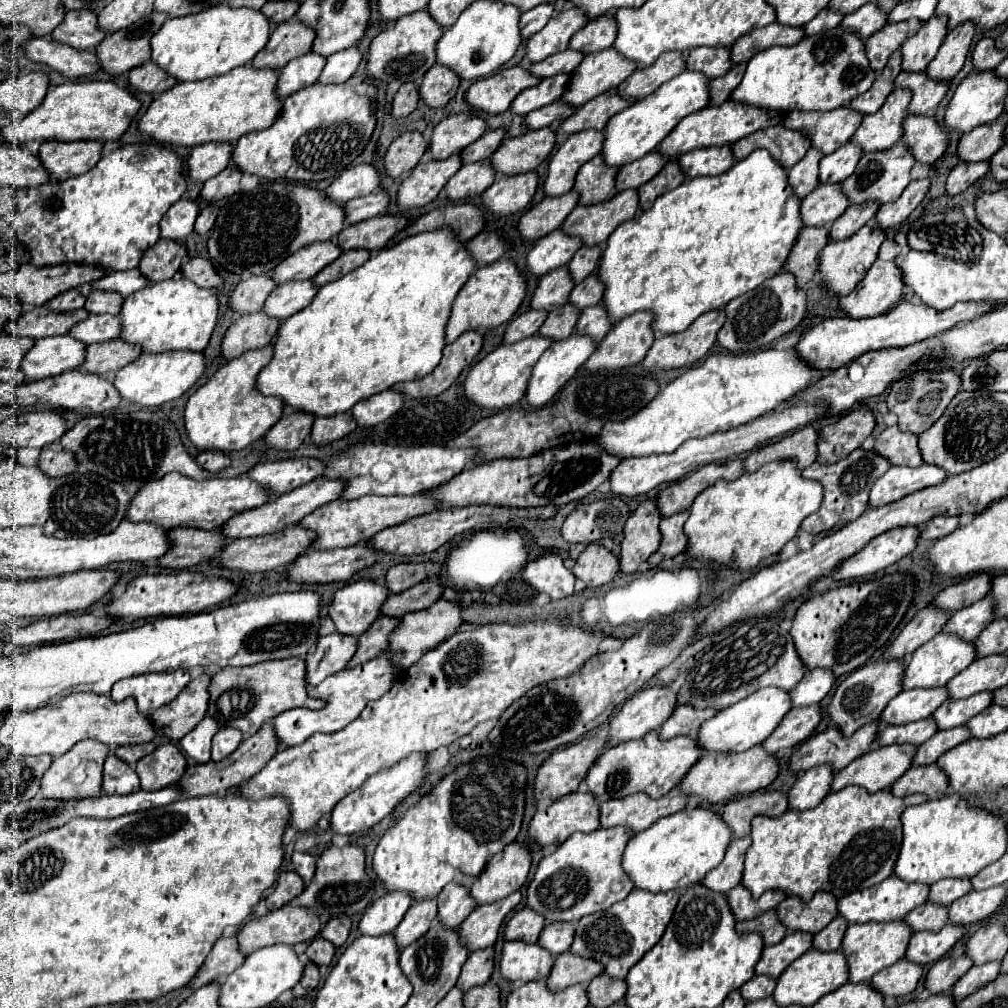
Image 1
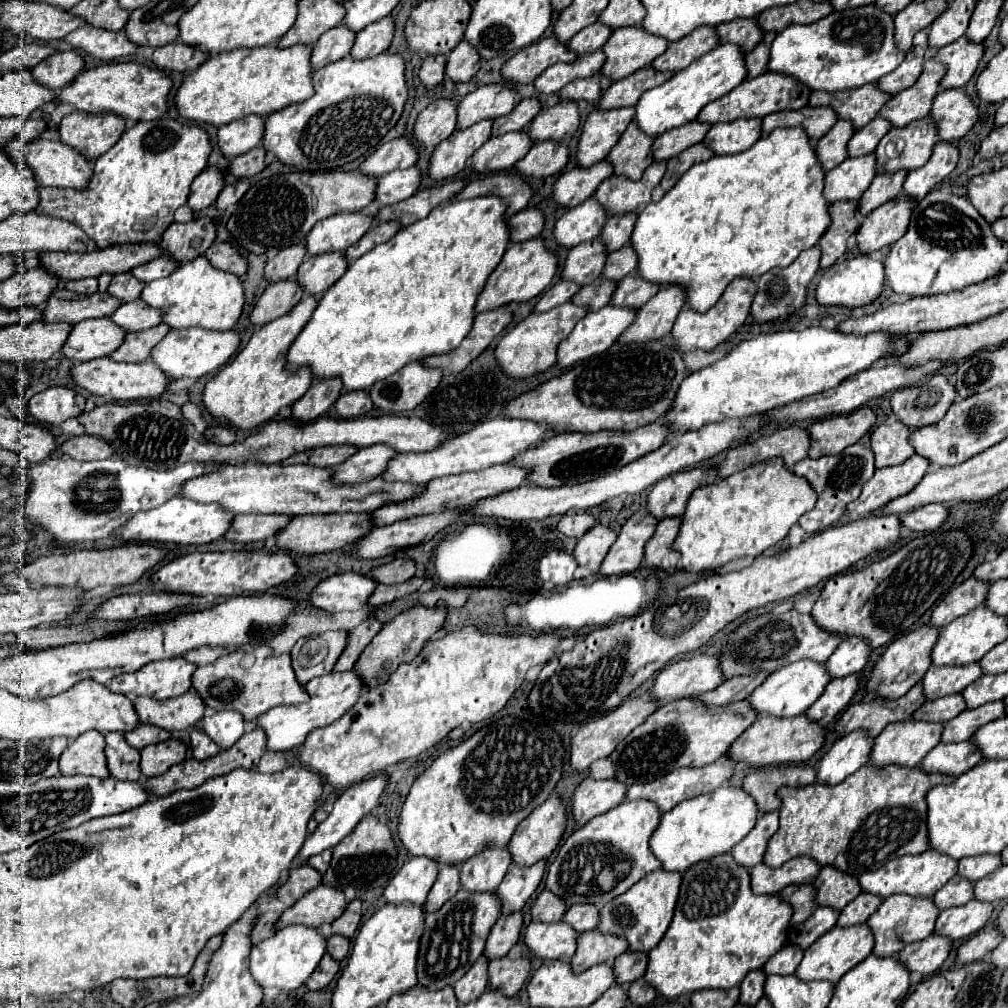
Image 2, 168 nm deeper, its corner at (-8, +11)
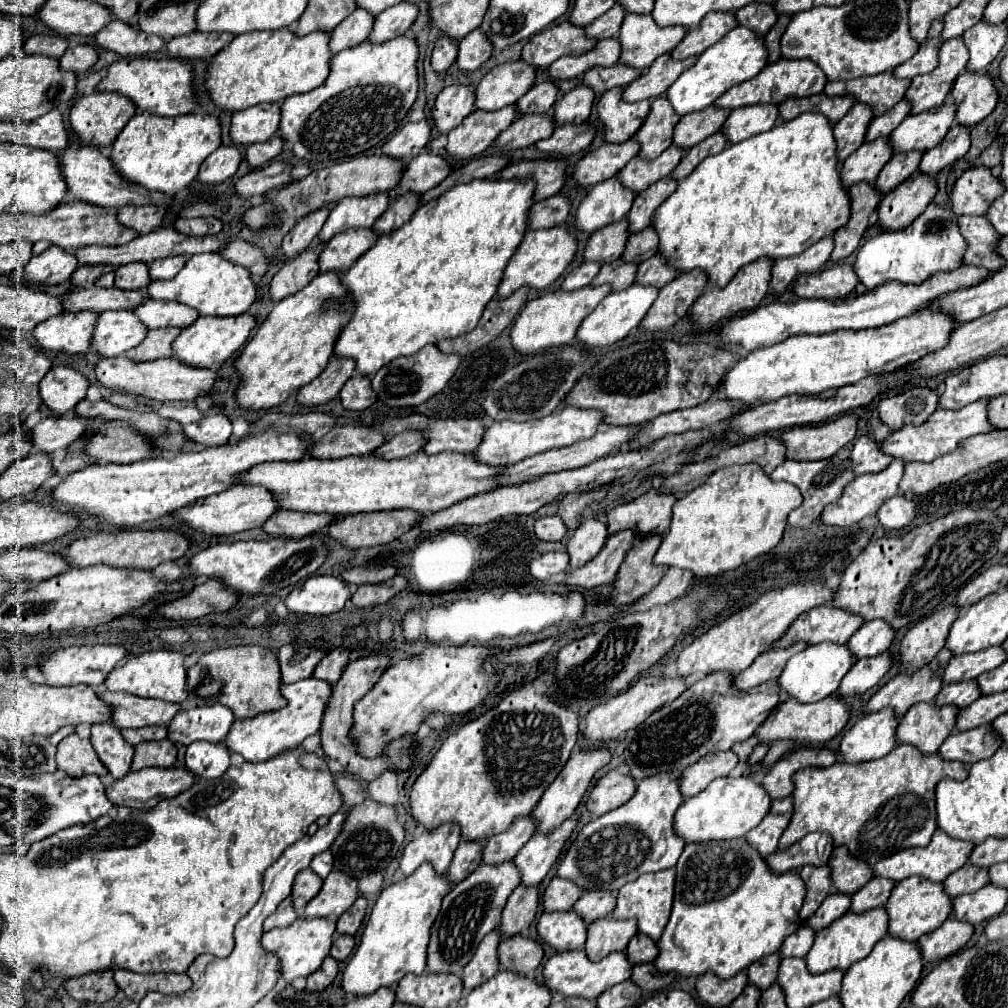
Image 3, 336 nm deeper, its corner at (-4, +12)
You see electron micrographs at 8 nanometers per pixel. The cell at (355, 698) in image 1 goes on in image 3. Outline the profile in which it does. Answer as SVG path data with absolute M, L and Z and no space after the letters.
M309 677L303 681L291 683L291 685L283 685L281 693L289 701L287 707L277 709L277 711L269 711L269 713L259 713L251 719L237 719L233 723L231 733L225 739L225 743L231 751L237 751L247 761L257 763L257 761L265 761L265 759L271 759L279 753L285 753L289 749L299 747L305 737L319 731L327 703L329 703L331 693L333 693L333 685L329 681Z

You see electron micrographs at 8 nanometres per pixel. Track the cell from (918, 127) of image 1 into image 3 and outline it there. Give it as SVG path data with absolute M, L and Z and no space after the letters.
M961 73L949 95L957 107L955 119L963 127L973 127L983 121L997 103L997 91L987 73Z

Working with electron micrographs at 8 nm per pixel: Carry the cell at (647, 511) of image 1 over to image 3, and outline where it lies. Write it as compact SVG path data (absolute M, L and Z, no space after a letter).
M625 529L611 535L603 545L603 549L599 551L599 555L591 563L571 571L571 577L565 583L583 589L593 589L597 585L613 583L627 551L633 547L633 541L635 541L633 529Z

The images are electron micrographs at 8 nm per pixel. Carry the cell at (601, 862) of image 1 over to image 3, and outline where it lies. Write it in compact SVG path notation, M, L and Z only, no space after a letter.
M661 773L661 777L651 777L651 781L641 781L635 795L615 811L589 821L569 845L565 855L561 855L557 865L557 877L575 881L579 889L607 889L619 891L623 885L635 881L643 873L661 871L675 867L683 841L673 835L673 815L681 805L683 797L677 787L677 777Z

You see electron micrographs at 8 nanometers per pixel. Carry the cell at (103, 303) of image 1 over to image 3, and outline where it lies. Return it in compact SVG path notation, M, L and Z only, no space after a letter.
M145 263L121 265L115 271L115 287L119 289L145 289L151 283Z

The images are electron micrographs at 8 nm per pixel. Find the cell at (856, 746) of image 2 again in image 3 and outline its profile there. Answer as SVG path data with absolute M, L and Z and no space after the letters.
M881 709L859 719L841 739L839 761L857 765L887 755L895 747L897 723L891 709Z

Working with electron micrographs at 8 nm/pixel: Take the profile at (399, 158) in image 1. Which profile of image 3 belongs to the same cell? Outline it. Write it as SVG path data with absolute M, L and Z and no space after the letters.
M467 85L445 87L431 109L433 123L441 135L455 129L473 111L473 89Z

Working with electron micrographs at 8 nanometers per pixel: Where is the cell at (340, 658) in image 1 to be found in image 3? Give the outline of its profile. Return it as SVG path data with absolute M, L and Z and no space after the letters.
M283 645L279 651L279 665L283 683L297 683L301 679L307 679L313 675L317 663L329 653L329 649L319 647L297 647L295 645Z

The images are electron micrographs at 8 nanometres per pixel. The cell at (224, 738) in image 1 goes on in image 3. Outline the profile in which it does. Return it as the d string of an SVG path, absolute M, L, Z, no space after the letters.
M215 703L211 707L183 709L169 723L169 739L181 745L191 745L193 741L209 741L221 743L225 741L235 715L231 709Z

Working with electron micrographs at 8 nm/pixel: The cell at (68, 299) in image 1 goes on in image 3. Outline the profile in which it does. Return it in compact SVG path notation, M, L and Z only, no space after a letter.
M93 265L93 267L77 267L75 273L71 275L71 285L73 287L89 287L95 285L95 281L103 275L103 265Z

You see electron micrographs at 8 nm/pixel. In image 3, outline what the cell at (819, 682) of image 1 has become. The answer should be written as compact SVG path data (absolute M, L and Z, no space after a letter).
M867 621L853 633L847 647L851 649L851 655L855 659L863 659L885 653L891 641L893 641L893 629L885 621Z

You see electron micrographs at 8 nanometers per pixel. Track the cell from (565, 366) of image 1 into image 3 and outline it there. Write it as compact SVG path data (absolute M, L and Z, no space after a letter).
M631 285L619 293L609 293L599 305L597 309L583 319L583 323L577 329L575 339L581 345L587 347L609 347L621 339L625 339L645 317L645 313L649 311L649 307L653 305L657 297L657 289L655 287L643 287L643 285Z

